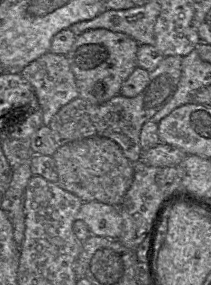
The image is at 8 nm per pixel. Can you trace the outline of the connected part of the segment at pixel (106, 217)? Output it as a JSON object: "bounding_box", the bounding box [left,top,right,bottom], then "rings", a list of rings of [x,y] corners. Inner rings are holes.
{"bounding_box":[77,201,123,239],"rings":[[[100,201],[82,202],[77,219],[86,223],[92,235],[119,239],[123,220],[118,206]]]}

